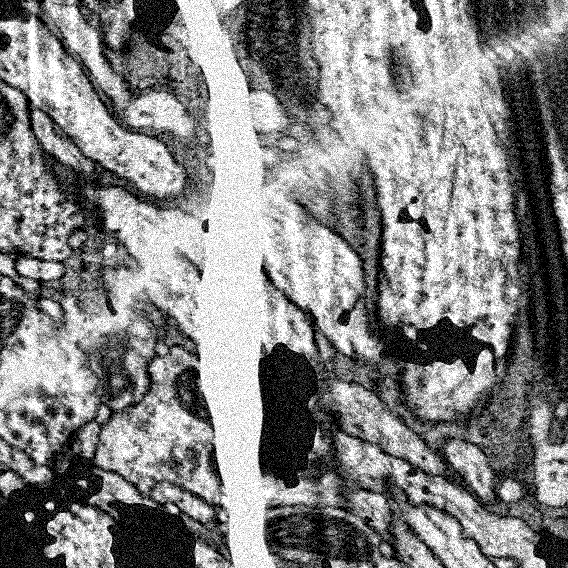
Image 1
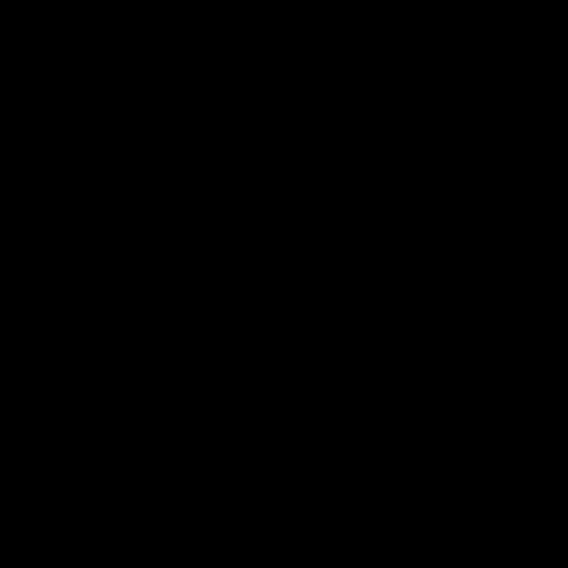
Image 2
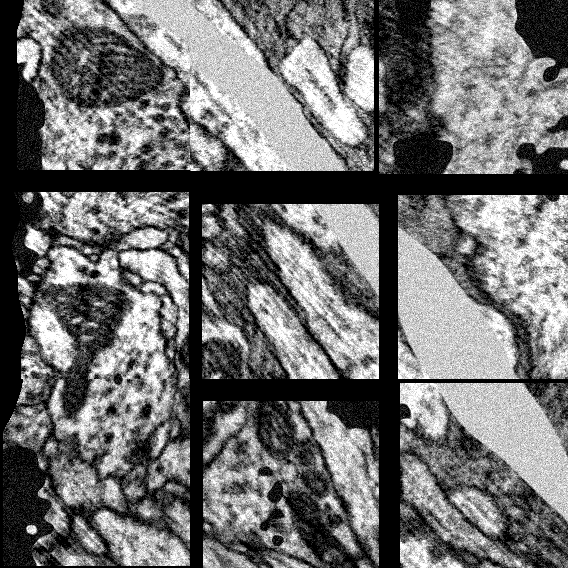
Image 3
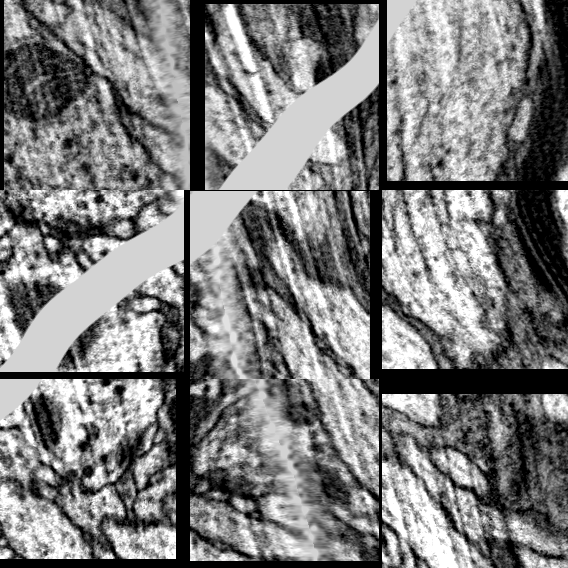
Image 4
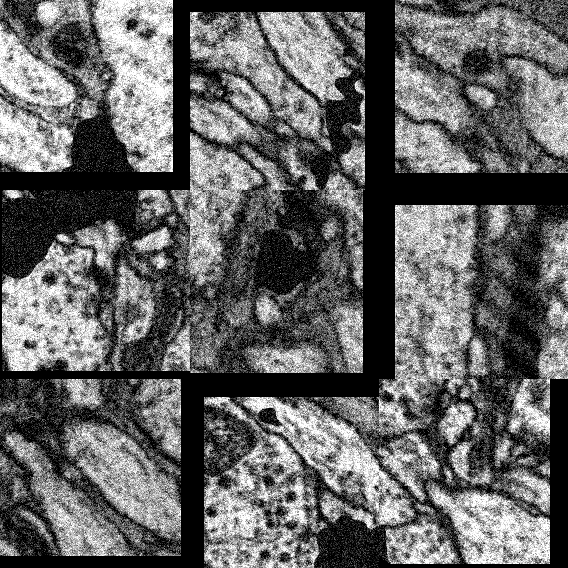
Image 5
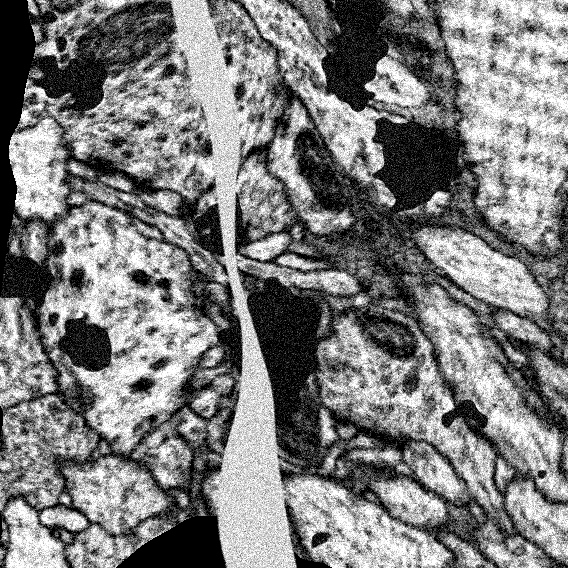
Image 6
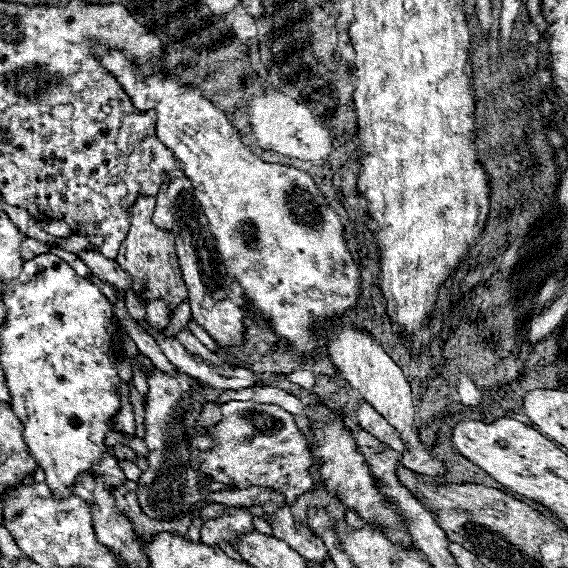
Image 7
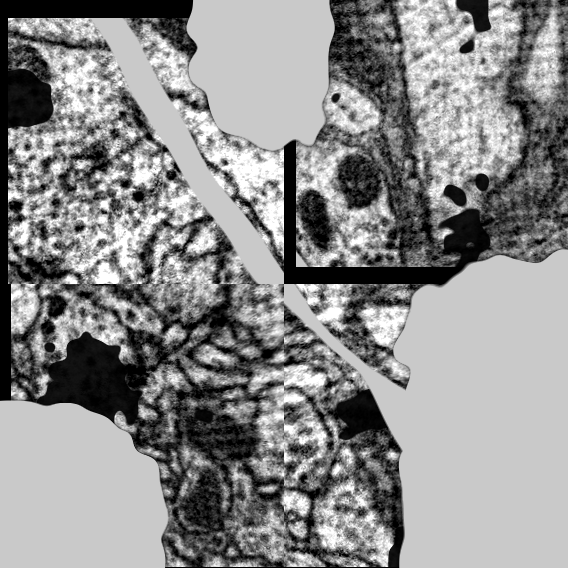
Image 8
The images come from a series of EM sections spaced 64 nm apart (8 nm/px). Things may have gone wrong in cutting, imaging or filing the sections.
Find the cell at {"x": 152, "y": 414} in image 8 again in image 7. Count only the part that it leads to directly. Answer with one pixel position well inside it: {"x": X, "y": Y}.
{"x": 126, "y": 423}

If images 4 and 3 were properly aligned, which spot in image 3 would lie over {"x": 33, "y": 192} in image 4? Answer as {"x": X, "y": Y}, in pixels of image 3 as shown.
{"x": 69, "y": 215}

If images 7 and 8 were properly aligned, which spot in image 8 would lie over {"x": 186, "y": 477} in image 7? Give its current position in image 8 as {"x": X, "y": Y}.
{"x": 220, "y": 484}

